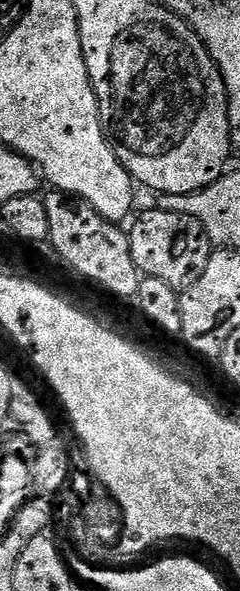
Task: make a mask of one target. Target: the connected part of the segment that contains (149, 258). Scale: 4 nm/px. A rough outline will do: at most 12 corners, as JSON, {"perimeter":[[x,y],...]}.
{"perimeter":[[146,210],[129,227],[147,278],[187,290],[212,243],[187,214]]}

